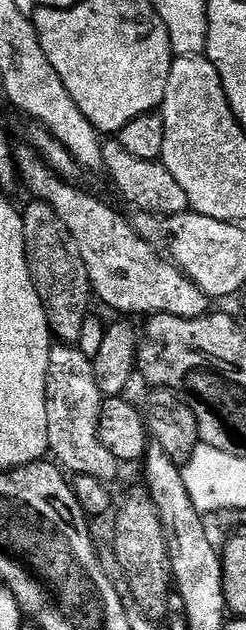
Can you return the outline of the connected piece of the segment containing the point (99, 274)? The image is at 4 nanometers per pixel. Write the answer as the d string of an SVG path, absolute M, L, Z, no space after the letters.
M20 149L17 161L22 189L24 191L27 189L32 199L49 204L49 208L53 208L53 212L61 218L61 224L65 224L65 228L71 233L71 241L85 264L85 272L89 272L91 289L98 301L100 298L109 309L120 310L123 313L120 315L123 316L131 316L127 314L143 314L142 316L172 314L178 318L202 318L208 313L209 299L201 292L199 286L186 278L171 261L160 258L149 244L145 244L145 240L141 240L134 225L128 219L126 222L113 207L98 202L93 195L78 190L75 184L60 178L58 174L51 171L36 150Z

